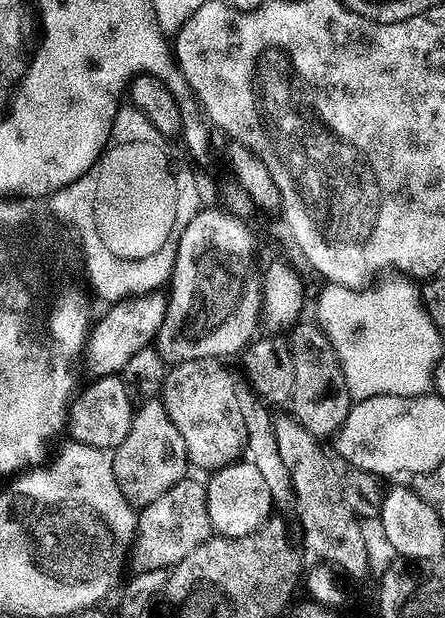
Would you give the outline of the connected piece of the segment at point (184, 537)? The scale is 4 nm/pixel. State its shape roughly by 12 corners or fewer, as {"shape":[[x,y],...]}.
{"shape":[[187,478],[145,505],[140,548],[173,569],[210,539],[205,483]]}

